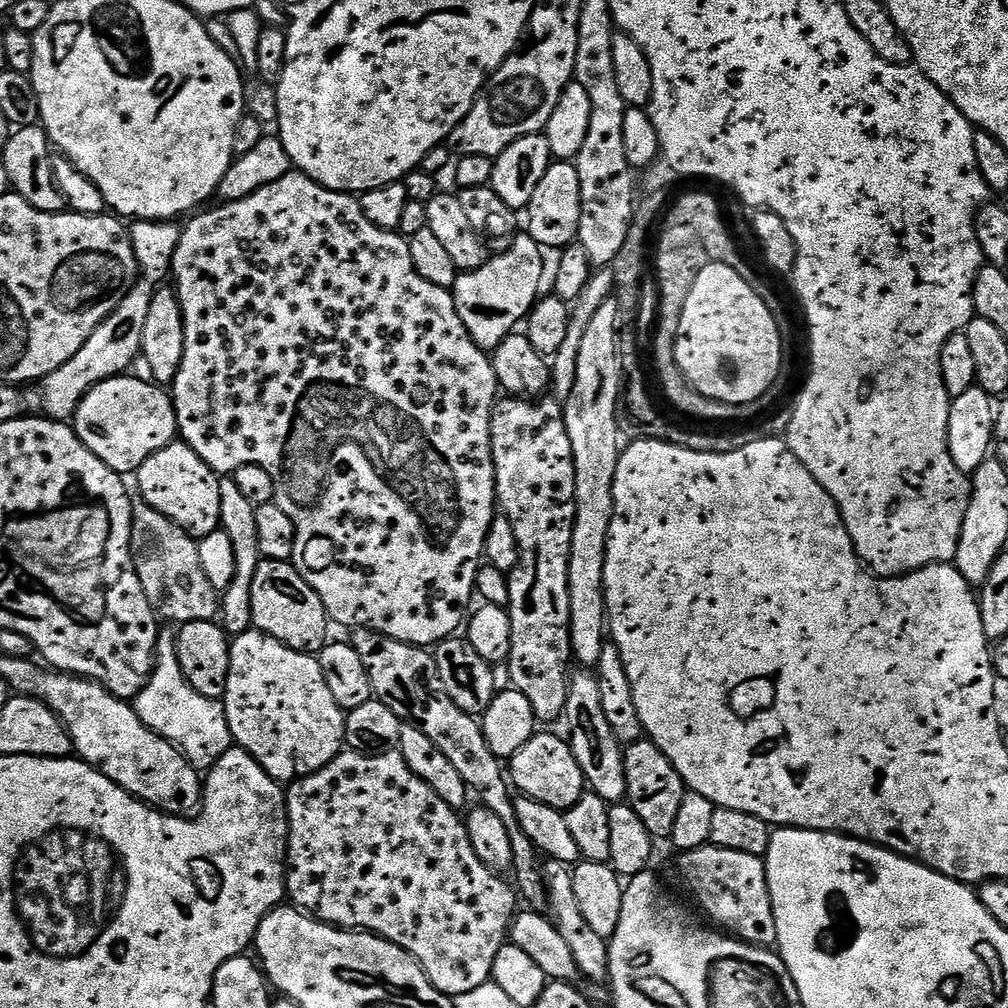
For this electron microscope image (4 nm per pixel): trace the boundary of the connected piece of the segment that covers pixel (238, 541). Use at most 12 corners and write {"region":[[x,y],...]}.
{"region":[[220,481],[220,528],[234,542],[234,582],[219,601],[229,637],[252,628],[250,586],[262,557],[256,505]]}

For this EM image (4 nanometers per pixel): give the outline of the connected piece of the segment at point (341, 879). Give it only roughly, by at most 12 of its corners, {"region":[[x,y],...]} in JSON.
{"region":[[391,752],[286,788],[286,896],[455,998],[518,893]]}

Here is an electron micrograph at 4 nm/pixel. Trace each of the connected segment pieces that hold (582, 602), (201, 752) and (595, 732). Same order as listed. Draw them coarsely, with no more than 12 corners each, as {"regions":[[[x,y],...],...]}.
{"regions":[[[618,302],[578,349],[568,593],[575,663],[606,643],[604,567],[622,451]],[[161,631],[134,707],[198,770],[233,747],[223,703],[198,694]],[[571,673],[566,736],[585,785],[608,805],[628,794],[624,748],[595,675]]]}

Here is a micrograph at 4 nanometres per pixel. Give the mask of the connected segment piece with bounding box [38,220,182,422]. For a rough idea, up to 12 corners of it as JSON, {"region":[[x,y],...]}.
{"region":[[138,220],[142,278],[70,362],[39,381],[39,411],[71,421],[86,393],[138,360],[181,225]]}

